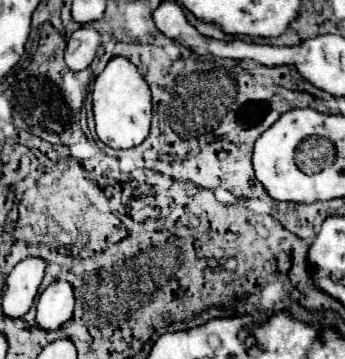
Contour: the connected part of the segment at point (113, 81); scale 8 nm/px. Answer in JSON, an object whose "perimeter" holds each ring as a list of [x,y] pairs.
{"perimeter":[[[114,57],[108,61],[106,69],[96,77],[94,89],[94,117],[98,137],[114,149],[130,149],[140,145],[150,131],[152,121],[152,95],[144,77],[138,73],[136,65],[126,57]]]}

